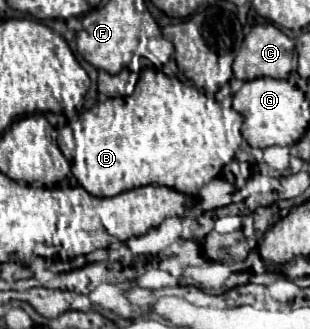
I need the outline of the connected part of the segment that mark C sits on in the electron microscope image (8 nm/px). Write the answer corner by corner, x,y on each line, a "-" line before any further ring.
258,24
244,38
238,56
234,58
232,70
238,80
252,80
262,76
286,80
288,74
292,72
292,62
294,62
294,42
290,40
290,36
286,36
282,30
278,30
272,24

